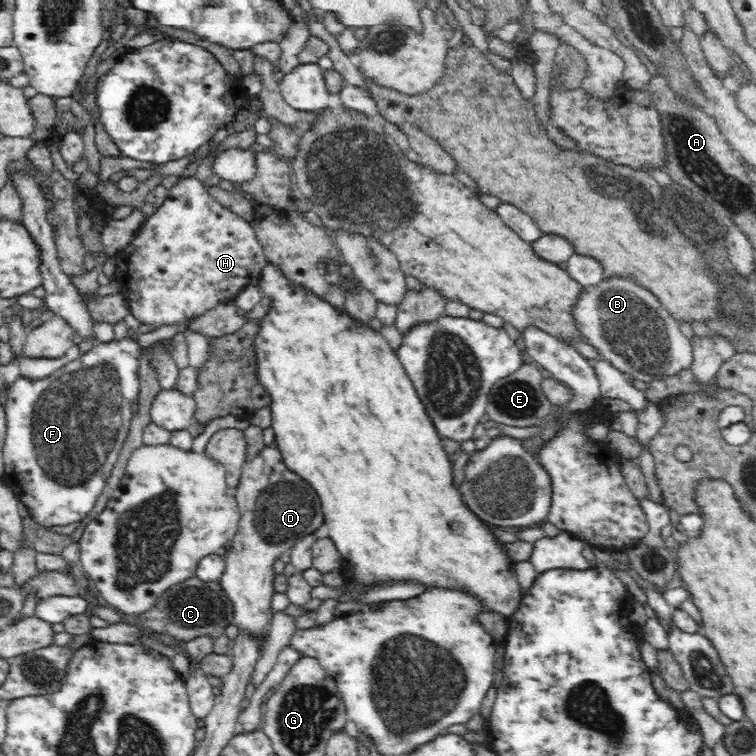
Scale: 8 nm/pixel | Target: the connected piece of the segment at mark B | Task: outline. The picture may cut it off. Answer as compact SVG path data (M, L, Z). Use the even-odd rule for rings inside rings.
M621 276L602 280L596 286L584 288L573 311L581 332L587 336L586 341L602 358L634 379L658 383L666 376L691 368L690 340L682 334L672 313L662 308L656 296L640 288L640 284L623 280Z

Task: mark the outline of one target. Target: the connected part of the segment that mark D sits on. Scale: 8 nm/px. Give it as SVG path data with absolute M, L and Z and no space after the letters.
M262 448L254 458L248 458L242 469L238 486L234 489L235 498L240 506L239 528L232 538L232 548L230 548L230 558L226 556L226 570L222 574L219 583L228 595L233 606L233 623L243 630L252 632L254 636L262 636L264 640L264 628L269 625L272 614L270 600L274 596L274 562L290 550L296 541L312 534L324 524L322 508L320 508L320 498L318 494L294 472L290 472L284 462L282 455L276 448Z

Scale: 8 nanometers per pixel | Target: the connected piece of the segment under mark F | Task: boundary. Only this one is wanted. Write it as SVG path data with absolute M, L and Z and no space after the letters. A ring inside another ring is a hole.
M128 330L125 340L101 343L95 341L82 348L82 353L72 362L58 367L46 378L35 381L25 380L21 376L7 390L4 404L5 438L2 446L5 466L4 482L28 508L29 516L42 526L68 526L74 522L87 521L95 512L94 506L104 486L108 486L108 478L112 478L112 470L116 470L116 462L120 462L120 454L124 454L124 442L128 442L128 432L132 430L132 422L136 422L136 402L140 402L140 365L143 362L144 338L140 338L138 330Z

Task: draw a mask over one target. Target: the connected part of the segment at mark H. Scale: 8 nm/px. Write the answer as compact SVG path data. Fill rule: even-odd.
M179 177L179 181L170 190L167 190L166 201L156 210L156 212L148 218L135 238L128 243L125 248L116 256L114 256L116 264L116 274L114 276L115 281L121 288L120 292L125 295L128 303L128 308L131 314L133 314L141 324L156 327L159 329L161 326L179 325L181 322L190 322L196 316L218 306L220 302L227 302L233 300L237 294L248 285L255 285L260 279L261 271L268 264L267 257L265 256L265 250L259 243L255 228L252 224L246 222L244 218L240 218L234 212L228 210L219 204L210 194L207 192L207 188L202 184L200 179L196 177Z

